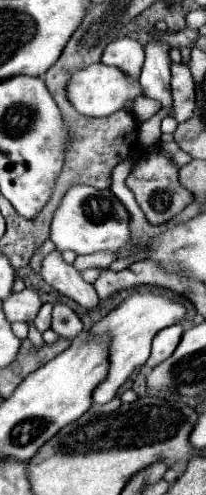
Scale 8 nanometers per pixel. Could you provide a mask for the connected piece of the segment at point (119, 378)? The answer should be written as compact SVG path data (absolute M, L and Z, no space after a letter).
M132 293L120 307L116 307L104 319L94 323L94 327L90 329L90 335L94 335L94 337L110 335L110 345L108 345L108 363L110 365L108 365L106 379L92 393L92 401L100 403L100 405L108 403L118 393L118 389L126 383L126 379L132 375L132 371L142 367L148 361L152 337L160 329L180 323L184 319L184 313L186 313L184 305L172 303L166 297L160 297L154 293Z

